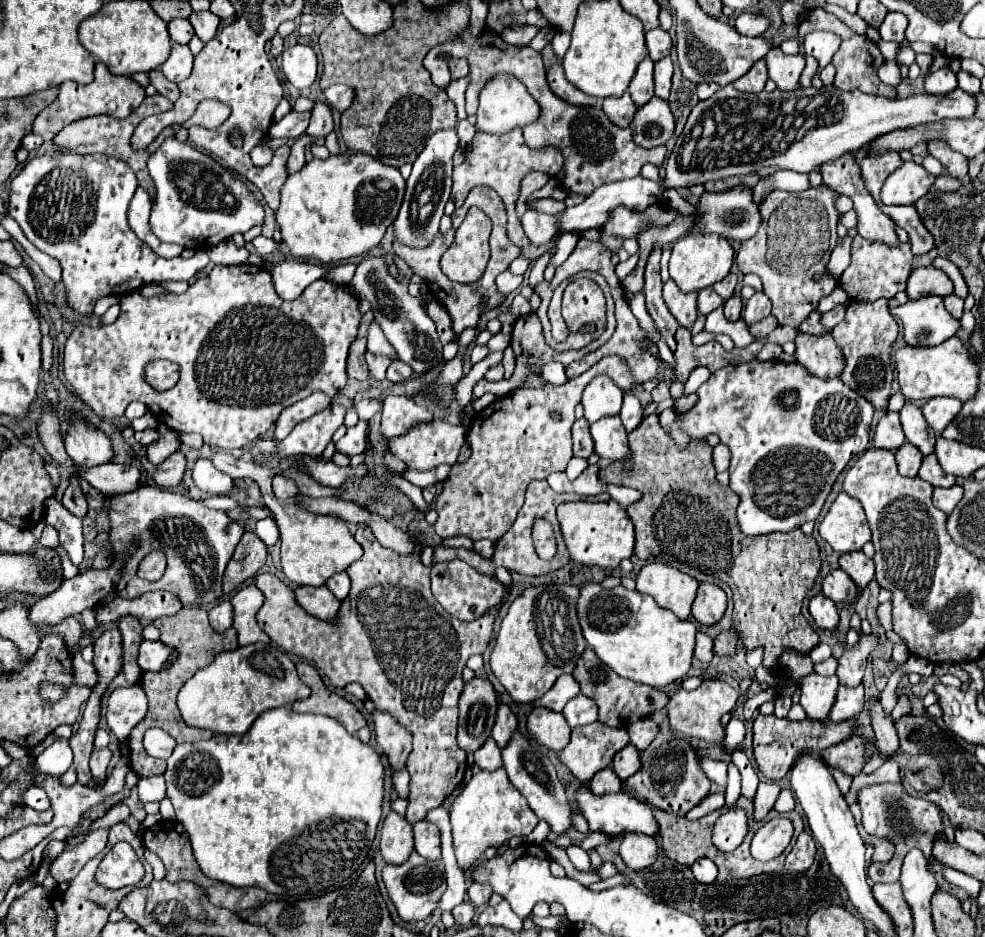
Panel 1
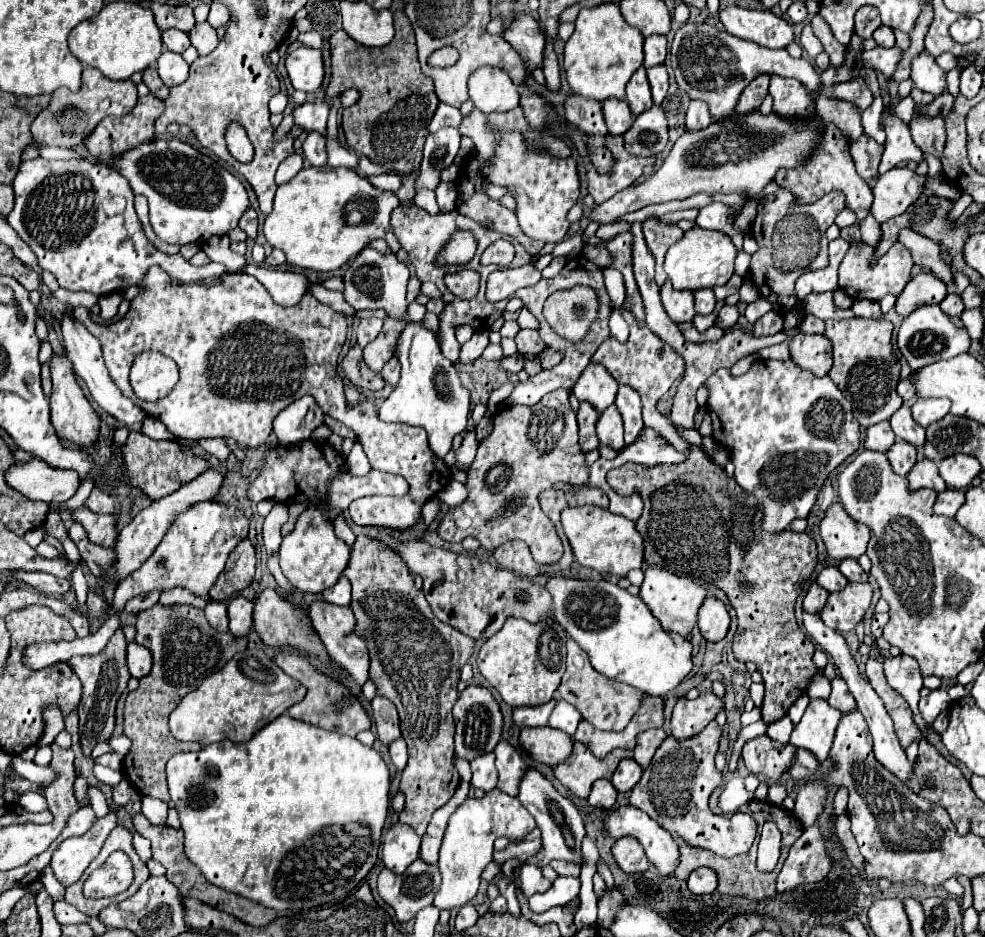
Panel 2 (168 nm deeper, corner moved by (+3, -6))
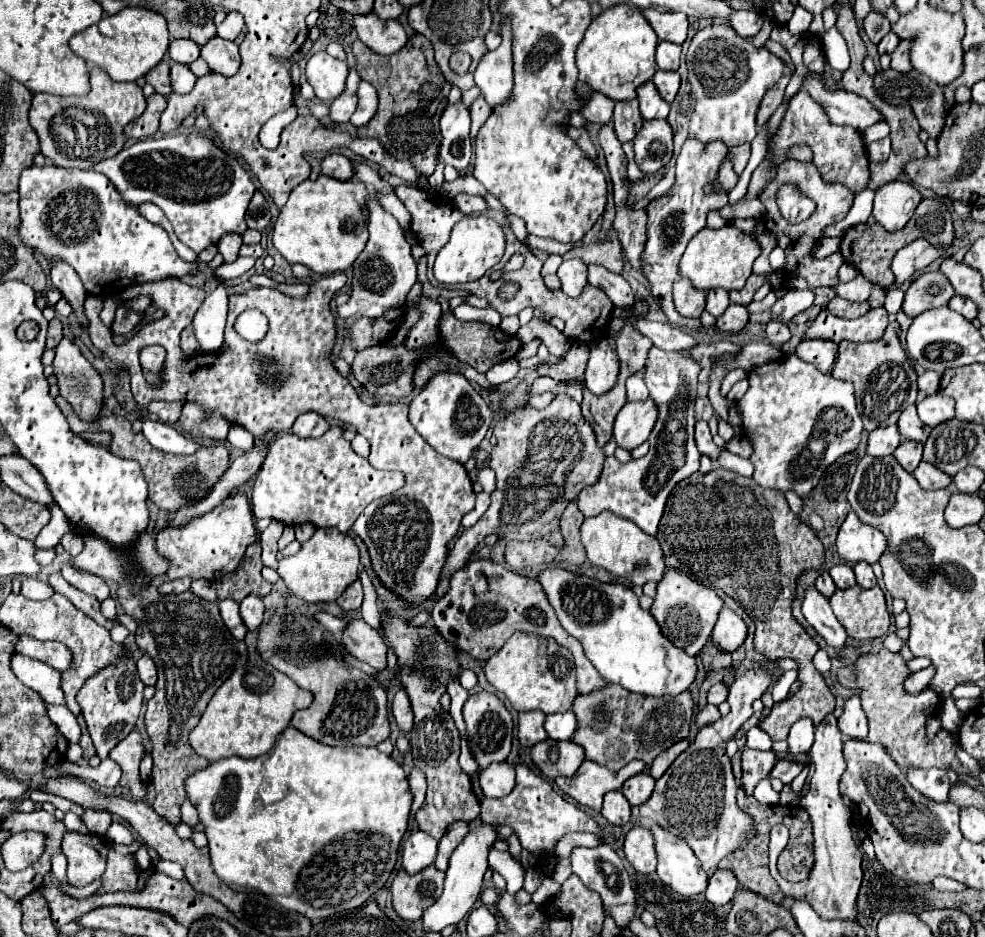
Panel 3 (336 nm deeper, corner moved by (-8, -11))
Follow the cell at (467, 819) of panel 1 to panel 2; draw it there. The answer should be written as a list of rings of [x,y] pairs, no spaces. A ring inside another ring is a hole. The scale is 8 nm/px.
[[[492,789],[484,793],[484,797],[476,799],[474,795],[468,797],[450,817],[450,823],[444,833],[444,841],[440,847],[438,867],[442,873],[442,885],[436,893],[434,905],[440,909],[454,909],[464,907],[478,891],[480,875],[484,867],[492,861],[494,855],[494,841],[498,837],[508,837],[514,843],[526,839],[526,835],[536,827],[532,815],[522,807],[522,803],[512,797],[504,795],[500,789]]]

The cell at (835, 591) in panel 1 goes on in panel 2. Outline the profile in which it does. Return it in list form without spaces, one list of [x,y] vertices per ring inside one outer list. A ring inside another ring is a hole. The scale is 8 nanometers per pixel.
[[[826,567],[826,569],[818,575],[816,583],[820,583],[820,587],[824,587],[826,591],[834,593],[834,591],[842,591],[842,589],[848,585],[848,579],[838,571],[838,567]]]

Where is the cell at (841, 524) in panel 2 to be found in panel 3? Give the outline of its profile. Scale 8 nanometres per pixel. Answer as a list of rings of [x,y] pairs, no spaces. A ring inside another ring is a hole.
[[[849,512],[843,526],[837,534],[837,554],[849,564],[857,564],[861,560],[875,564],[887,548],[887,540],[883,532],[873,526],[863,524],[855,512]]]

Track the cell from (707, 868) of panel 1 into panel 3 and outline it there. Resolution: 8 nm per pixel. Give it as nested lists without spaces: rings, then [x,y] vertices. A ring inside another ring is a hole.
[[[717,870],[711,878],[709,878],[709,886],[705,890],[705,898],[711,904],[717,906],[725,906],[733,900],[737,890],[737,878],[731,870]]]

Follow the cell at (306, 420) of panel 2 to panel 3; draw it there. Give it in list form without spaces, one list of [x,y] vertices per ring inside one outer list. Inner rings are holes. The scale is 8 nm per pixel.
[[[305,412],[293,424],[293,434],[301,438],[319,438],[329,430],[329,422],[317,412]]]

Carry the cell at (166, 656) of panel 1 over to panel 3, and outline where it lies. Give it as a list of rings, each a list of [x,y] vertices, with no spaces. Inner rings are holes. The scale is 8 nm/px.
[[[143,654],[143,656],[139,658],[139,662],[137,662],[137,672],[139,672],[139,678],[141,678],[141,682],[143,682],[145,686],[153,686],[153,684],[157,682],[157,668],[155,668],[153,660],[151,660],[147,654]]]

